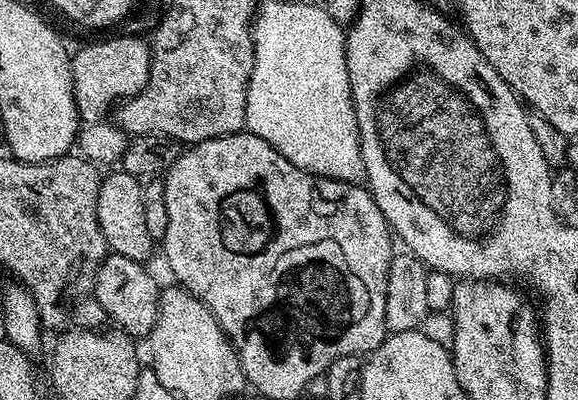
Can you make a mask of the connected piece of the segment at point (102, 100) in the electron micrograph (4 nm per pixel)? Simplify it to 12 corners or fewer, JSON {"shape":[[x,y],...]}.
{"shape":[[119,35],[71,55],[80,124],[141,91],[146,38]]}

